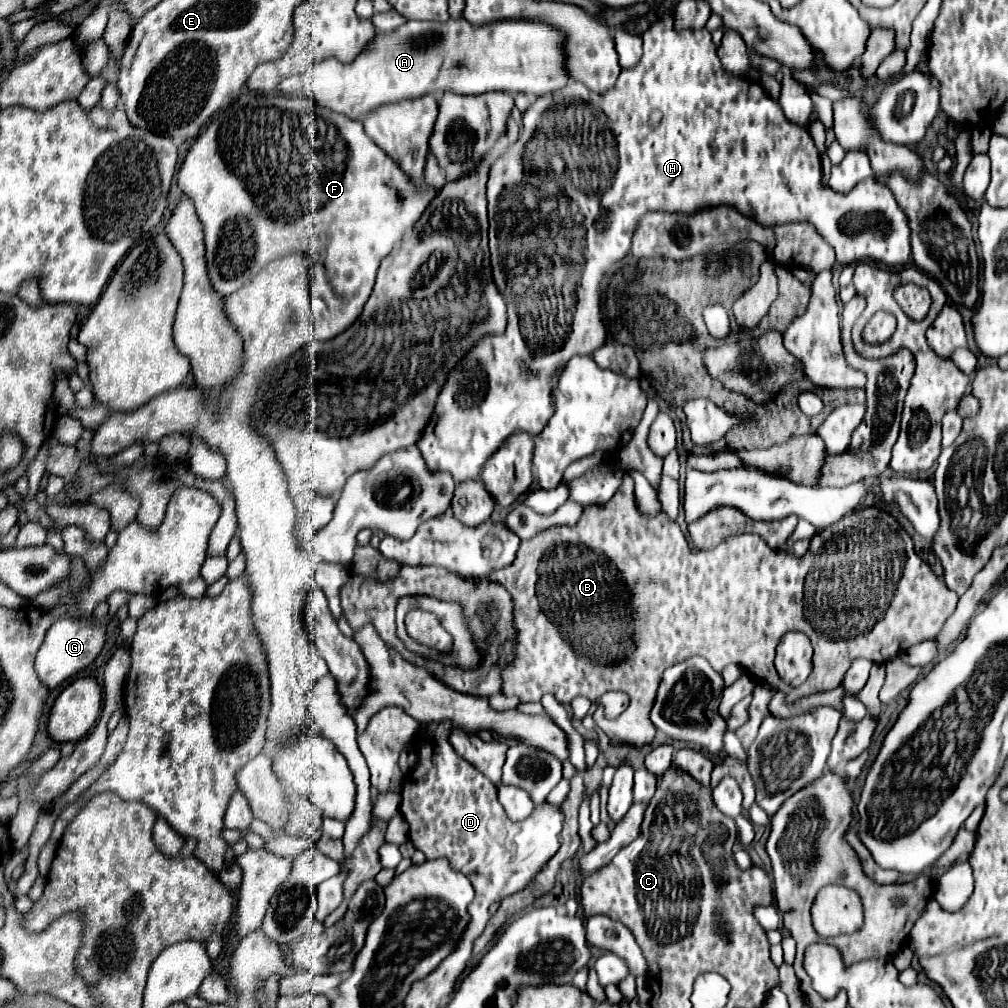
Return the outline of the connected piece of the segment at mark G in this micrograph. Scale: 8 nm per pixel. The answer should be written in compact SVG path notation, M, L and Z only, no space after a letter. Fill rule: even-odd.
M58 619L44 637L44 643L36 655L36 673L42 683L50 689L62 685L66 679L76 675L78 671L86 669L94 663L100 655L106 639L106 625L94 625L92 621L78 621L78 619Z

